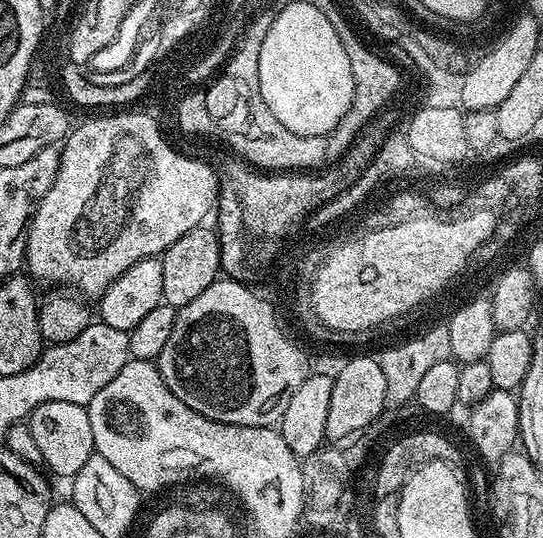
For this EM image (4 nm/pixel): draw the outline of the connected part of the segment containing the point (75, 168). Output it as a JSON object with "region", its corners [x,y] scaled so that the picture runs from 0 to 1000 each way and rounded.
{"region":[[[217,217],[210,223],[179,225],[173,230],[162,230],[155,221],[147,223],[140,240],[136,234],[114,264],[105,333],[98,340],[98,348],[90,348],[87,361],[72,374],[72,381],[64,387],[64,401],[59,403],[50,428],[48,506],[66,524],[72,520],[81,522],[87,530],[101,530],[94,533],[140,530],[147,537],[144,543],[155,554],[180,556],[214,519],[230,511],[230,504],[238,504],[238,496],[245,496],[245,489],[269,478],[293,478],[328,441],[341,437],[341,429],[355,429],[365,418],[376,416],[383,409],[379,403],[390,401],[401,370],[403,327],[396,323],[394,312],[378,314],[374,307],[361,301],[339,299],[335,292],[324,292],[322,284],[315,284],[300,262],[295,262],[293,249],[285,245],[285,232],[269,217]]]}

